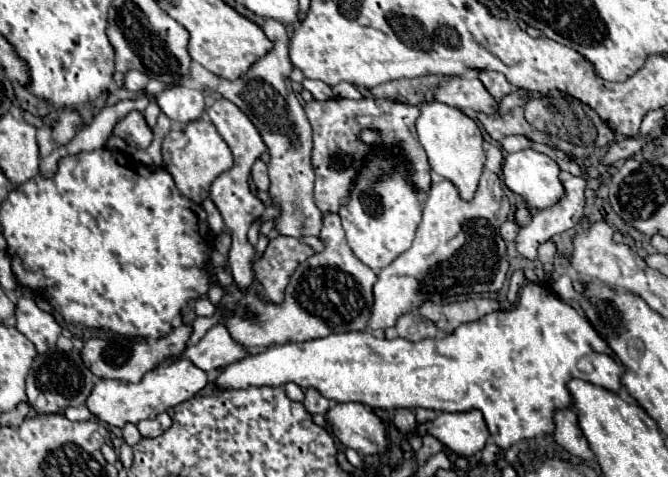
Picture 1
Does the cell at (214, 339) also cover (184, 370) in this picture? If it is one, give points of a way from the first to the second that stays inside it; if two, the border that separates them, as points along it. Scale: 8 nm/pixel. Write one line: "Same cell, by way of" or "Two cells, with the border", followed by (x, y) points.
Two cells, with the border (162, 364), (170, 365), (175, 361), (179, 361), (179, 359), (188, 359), (199, 369), (206, 371), (208, 384), (195, 396)

